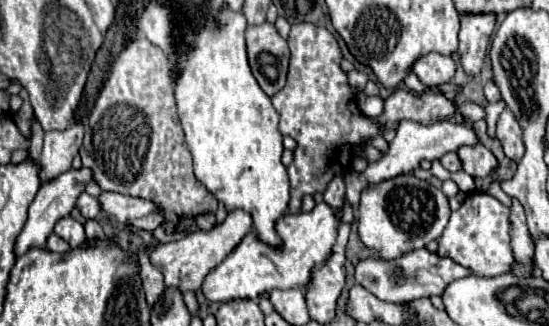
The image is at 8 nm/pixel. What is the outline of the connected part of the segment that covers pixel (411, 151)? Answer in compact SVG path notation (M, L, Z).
M462 103L462 105L458 105L458 111L466 117L466 123L440 121L434 125L422 125L422 123L414 123L414 121L402 121L400 127L396 129L396 137L390 143L388 153L382 153L382 159L378 163L370 163L364 173L351 171L346 174L346 201L352 207L358 207L361 193L370 183L378 183L384 179L392 179L396 175L412 173L422 159L434 161L434 159L440 159L448 151L456 151L462 145L478 143L472 125L474 125L474 121L486 119L486 111L474 103Z

